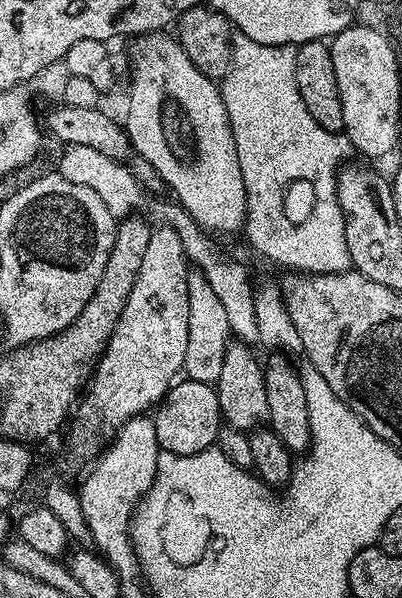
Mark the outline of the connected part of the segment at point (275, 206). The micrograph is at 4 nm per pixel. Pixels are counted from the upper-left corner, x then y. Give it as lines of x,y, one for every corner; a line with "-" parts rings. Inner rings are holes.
235,33
232,38
232,45
230,47
230,69
227,70
225,76
220,79
220,89
222,91
222,99
224,100
224,108
228,112
228,124
232,128
232,140
236,140
236,156
240,160
240,176
244,180
244,188
246,189
246,225
244,227
244,234
247,234
250,238
255,237
254,246
258,249
260,257
267,258
268,261
275,262
278,266
287,266
285,268
287,271
301,272
303,274
339,274
342,270
351,269
350,257
348,256
348,240
344,236
342,209
338,203
338,172
343,163
349,159
346,157
352,154
352,147
345,133
339,132
333,134
324,128
320,128
320,124
316,124
316,120
312,120
312,112
308,112
308,108
304,105
304,96
300,96
300,88
296,84
297,55
297,49
292,46
256,44
256,40
252,40
248,36
244,36
240,33
-
265,154
270,158
274,158
275,170
264,171
262,179
258,182
258,158
264,157
-
297,182
298,202
290,202
290,193
293,192
294,185
296,185

